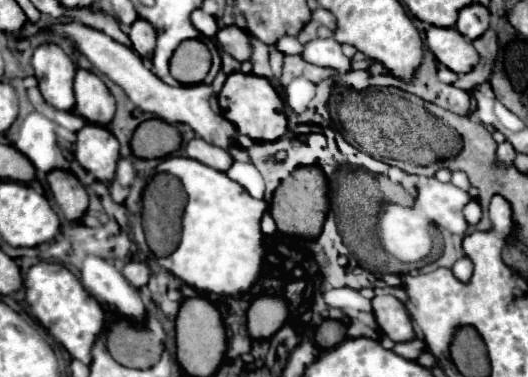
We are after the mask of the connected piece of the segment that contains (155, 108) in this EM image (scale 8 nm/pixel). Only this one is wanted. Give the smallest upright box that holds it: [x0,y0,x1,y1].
[49,22,235,148]

